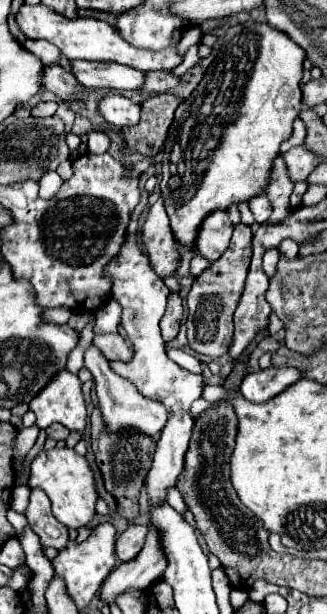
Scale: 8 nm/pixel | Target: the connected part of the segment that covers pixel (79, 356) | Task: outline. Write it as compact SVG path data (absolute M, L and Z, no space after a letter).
M81 340L81 346L77 346L77 348L69 354L69 358L67 358L67 370L69 370L71 374L77 374L77 372L83 368L83 348L85 348L85 346L89 346L89 342Z

